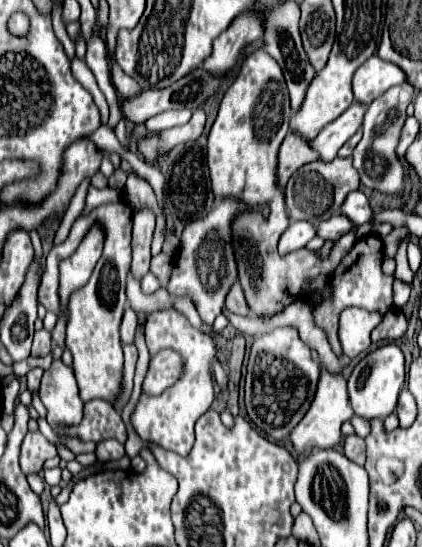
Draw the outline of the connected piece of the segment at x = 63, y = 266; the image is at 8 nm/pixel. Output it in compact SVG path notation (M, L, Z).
M94 226L78 250L60 262L60 286L58 286L58 296L60 296L60 310L68 308L68 298L74 290L82 288L86 280L90 280L94 266L98 258L102 256L102 244L104 244L104 234L98 226Z

